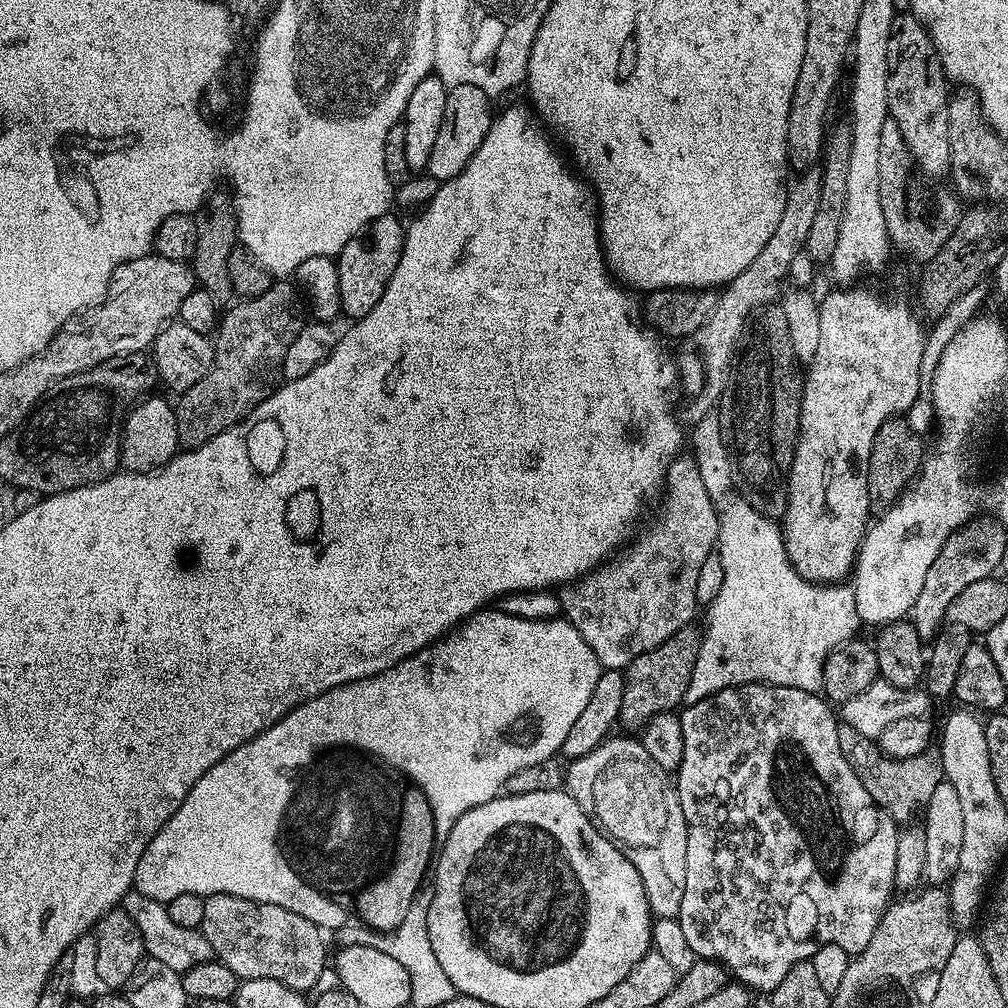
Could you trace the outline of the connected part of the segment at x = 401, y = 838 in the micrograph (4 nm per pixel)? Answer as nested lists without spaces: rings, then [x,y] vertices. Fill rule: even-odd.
[[[415,786],[407,787],[400,798],[400,810],[395,821],[393,851],[391,853],[396,866],[390,876],[380,884],[369,883],[359,892],[356,908],[357,917],[365,927],[378,932],[390,932],[402,924],[406,913],[413,904],[416,893],[421,889],[424,874],[430,868],[436,846],[436,831],[434,830],[434,816],[430,809],[429,799],[425,792]]]

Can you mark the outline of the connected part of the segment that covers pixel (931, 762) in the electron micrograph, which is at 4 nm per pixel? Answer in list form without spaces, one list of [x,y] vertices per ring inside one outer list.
[[[850,726],[844,730],[844,745],[852,769],[858,774],[866,792],[897,822],[903,822],[912,812],[925,807],[935,787],[943,783],[944,767],[939,751],[928,749],[906,761],[899,761],[884,755],[871,737],[863,737],[856,728]]]

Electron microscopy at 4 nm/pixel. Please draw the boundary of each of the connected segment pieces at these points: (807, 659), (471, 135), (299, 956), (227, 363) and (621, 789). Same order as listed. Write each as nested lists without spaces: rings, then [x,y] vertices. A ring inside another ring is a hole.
[[[743,498],[737,500],[729,499],[727,503],[719,509],[720,525],[716,535],[716,548],[722,558],[722,590],[718,590],[718,598],[714,598],[712,604],[707,605],[708,625],[703,625],[700,638],[700,649],[698,658],[694,662],[694,670],[690,682],[686,686],[684,700],[688,704],[693,704],[699,700],[704,700],[708,696],[713,696],[715,692],[720,692],[724,688],[737,688],[740,684],[754,684],[763,682],[765,684],[777,684],[778,686],[790,686],[798,690],[819,693],[824,687],[824,664],[828,661],[828,656],[836,648],[841,648],[857,635],[856,627],[861,627],[862,621],[858,614],[856,605],[856,593],[850,588],[847,592],[839,592],[836,586],[821,586],[812,583],[810,580],[803,580],[794,570],[794,566],[787,558],[780,560],[760,560],[760,523],[762,517],[750,502]]]
[[[453,84],[448,88],[446,98],[446,118],[442,118],[442,126],[438,130],[438,138],[434,142],[434,150],[430,150],[430,162],[426,169],[436,182],[453,180],[460,176],[462,170],[470,162],[470,158],[482,146],[486,134],[494,123],[493,101],[478,86]]]
[[[214,894],[205,899],[206,915],[202,917],[202,926],[206,942],[210,942],[215,959],[230,969],[240,980],[254,978],[274,978],[295,992],[307,993],[308,988],[315,989],[320,975],[324,972],[324,940],[321,929],[314,922],[306,922],[302,914],[274,906],[266,902],[254,902],[230,894]]]
[[[276,282],[273,288],[244,300],[241,304],[233,303],[228,313],[221,315],[218,320],[218,331],[214,336],[214,358],[210,370],[190,390],[179,393],[175,401],[176,421],[178,422],[178,438],[180,448],[191,450],[210,442],[222,430],[242,422],[265,400],[271,392],[275,392],[282,380],[282,369],[286,350],[294,338],[298,338],[306,323],[306,304],[301,293],[288,285],[288,282]]]
[[[609,738],[603,744],[599,744],[594,750],[590,750],[590,754],[571,761],[566,768],[566,791],[576,799],[580,808],[590,809],[595,823],[619,845],[624,855],[627,856],[630,863],[634,866],[634,870],[638,870],[638,874],[644,883],[644,893],[648,899],[648,910],[653,917],[662,920],[677,919],[682,906],[682,890],[686,890],[686,838],[688,837],[688,827],[686,826],[686,818],[682,814],[682,806],[677,801],[673,785],[670,783],[669,773],[664,772],[662,766],[658,766],[658,762],[654,762],[654,758],[650,758],[650,754],[646,754],[643,743],[639,739],[615,740],[615,738]]]

